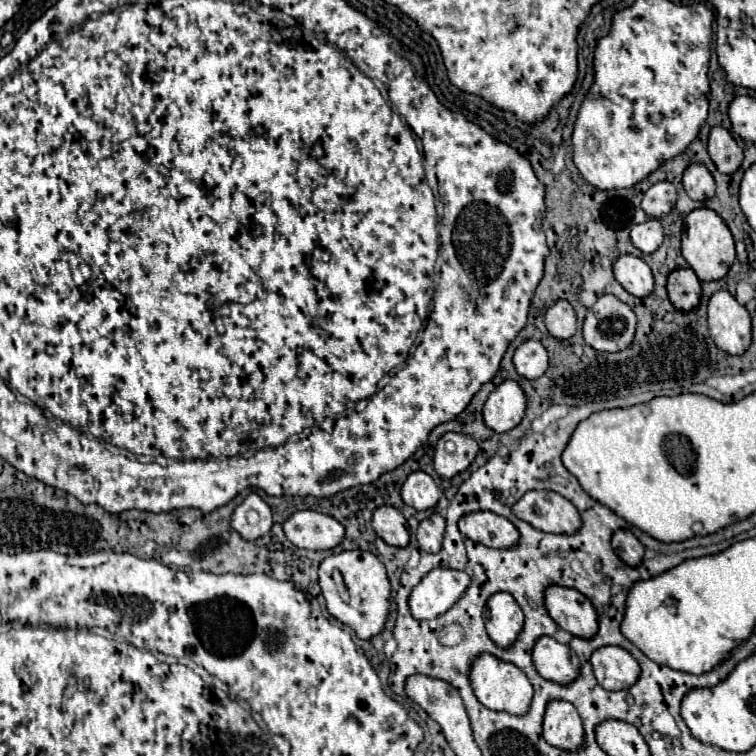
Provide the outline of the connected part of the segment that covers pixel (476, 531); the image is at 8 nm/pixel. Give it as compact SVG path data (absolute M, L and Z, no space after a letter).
M478 511L464 515L458 523L460 533L474 543L496 547L496 549L510 549L518 543L520 533L518 529L504 517L490 513L490 511Z

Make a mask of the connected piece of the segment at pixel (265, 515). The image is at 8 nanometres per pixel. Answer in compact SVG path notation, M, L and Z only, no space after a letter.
M250 493L232 513L232 527L248 541L254 541L262 535L266 535L272 525L272 511L266 501L262 501L260 495Z

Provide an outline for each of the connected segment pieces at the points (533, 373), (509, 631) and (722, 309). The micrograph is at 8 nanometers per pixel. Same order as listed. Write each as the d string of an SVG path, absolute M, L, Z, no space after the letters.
M524 341L514 353L514 367L524 379L538 379L548 369L548 353L540 341Z
M494 593L486 605L486 629L490 639L508 649L524 627L524 613L510 593Z
M718 291L710 297L708 329L716 347L728 355L742 355L752 343L750 315L728 291Z

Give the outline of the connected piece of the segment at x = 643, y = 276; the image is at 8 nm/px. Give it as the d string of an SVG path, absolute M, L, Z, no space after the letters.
M622 255L614 263L616 281L634 297L648 297L654 291L654 275L650 267L634 255Z

